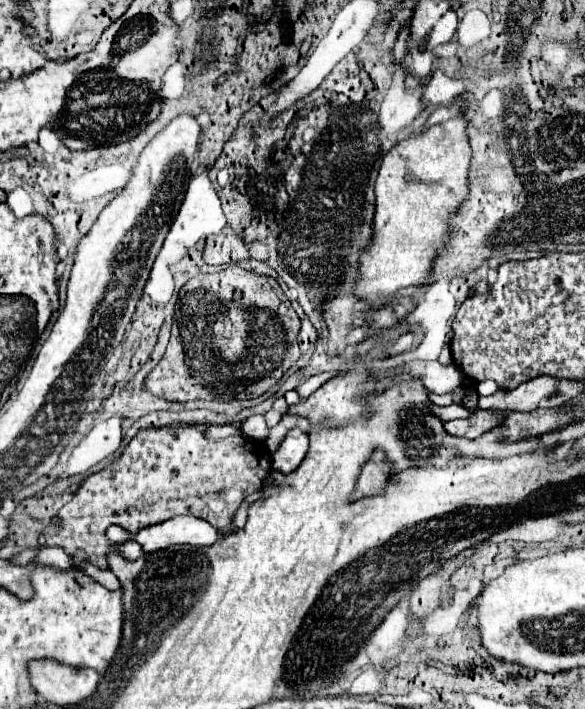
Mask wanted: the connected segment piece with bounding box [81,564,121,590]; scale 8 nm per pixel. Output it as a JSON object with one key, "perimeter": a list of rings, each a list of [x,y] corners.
{"perimeter":[[[83,564],[81,570],[85,570],[85,574],[89,578],[93,578],[93,582],[105,586],[107,590],[119,590],[119,586],[121,586],[111,570],[99,570],[97,566],[91,566],[91,564]]]}

